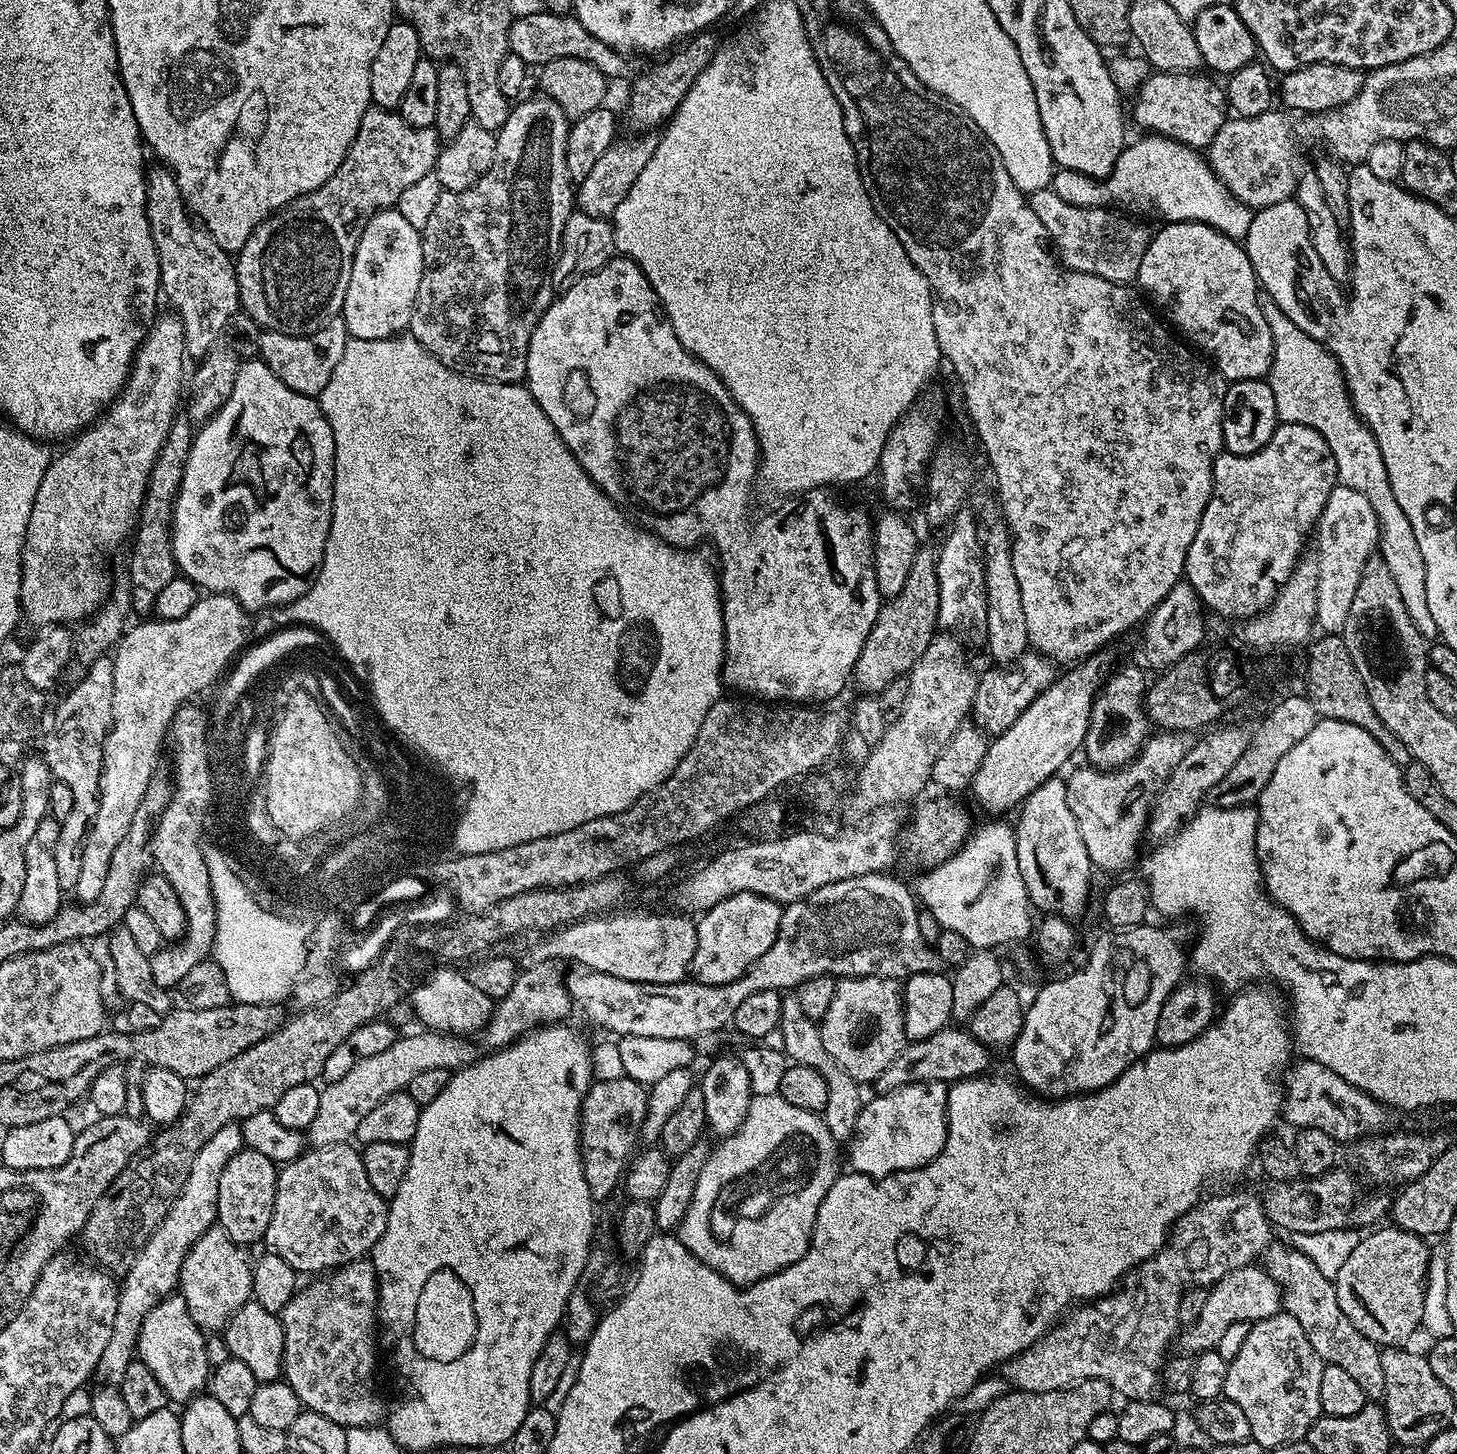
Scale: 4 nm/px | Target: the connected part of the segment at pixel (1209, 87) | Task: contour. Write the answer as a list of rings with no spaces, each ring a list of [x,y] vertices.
[[[1157,72],[1135,93],[1136,105],[1130,108],[1130,116],[1137,120],[1149,133],[1167,136],[1197,150],[1207,149],[1208,144],[1222,130],[1226,119],[1226,96],[1211,80],[1196,72]]]

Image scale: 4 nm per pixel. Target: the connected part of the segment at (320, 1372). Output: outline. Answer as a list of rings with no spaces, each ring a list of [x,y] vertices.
[[[361,1258],[352,1260],[349,1264],[341,1264],[339,1268],[329,1271],[327,1274],[321,1275],[313,1284],[301,1287],[290,1298],[290,1302],[279,1313],[282,1322],[282,1330],[284,1331],[284,1371],[282,1379],[290,1386],[290,1390],[294,1390],[294,1394],[298,1394],[301,1405],[309,1412],[317,1412],[326,1418],[330,1418],[330,1422],[338,1422],[343,1428],[353,1428],[354,1426],[370,1426],[371,1424],[379,1425],[386,1416],[386,1404],[384,1408],[384,1400],[376,1393],[376,1380],[372,1375],[376,1372],[376,1336],[378,1340],[378,1285],[376,1282],[376,1267],[373,1266],[371,1259]]]

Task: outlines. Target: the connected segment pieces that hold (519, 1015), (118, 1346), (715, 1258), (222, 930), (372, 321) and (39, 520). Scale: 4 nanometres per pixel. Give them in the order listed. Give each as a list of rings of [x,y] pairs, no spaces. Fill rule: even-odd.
[[[529,963],[527,967],[525,972],[523,969],[517,975],[510,994],[495,1001],[492,1017],[486,1022],[486,1026],[480,1029],[478,1040],[481,1040],[479,1040],[481,1045],[485,1044],[485,1049],[507,1048],[513,1040],[520,1039],[532,1029],[563,1021],[567,1017],[564,1015],[570,1010],[573,1011],[572,997],[566,987],[566,976],[560,973],[559,963]]]
[[[227,1124],[198,1150],[194,1163],[190,1166],[190,1174],[186,1174],[186,1182],[178,1194],[178,1198],[170,1206],[166,1218],[150,1234],[150,1238],[140,1249],[139,1254],[132,1260],[132,1265],[123,1273],[118,1284],[120,1297],[118,1298],[118,1314],[114,1314],[114,1330],[110,1334],[110,1342],[106,1342],[106,1350],[102,1350],[102,1358],[98,1358],[95,1370],[97,1377],[108,1380],[104,1382],[118,1382],[126,1374],[126,1366],[137,1355],[136,1343],[142,1330],[142,1322],[158,1302],[173,1295],[180,1282],[182,1262],[186,1262],[186,1254],[194,1246],[206,1230],[210,1230],[216,1223],[218,1210],[218,1178],[222,1178],[222,1170],[226,1170],[226,1162],[234,1158],[244,1147],[240,1124]]]
[[[772,1094],[772,1096],[753,1095],[750,1106],[746,1110],[746,1118],[742,1122],[742,1126],[738,1126],[738,1130],[732,1136],[723,1137],[713,1147],[712,1153],[708,1155],[706,1166],[702,1166],[702,1174],[698,1177],[698,1186],[694,1186],[694,1198],[690,1198],[690,1210],[686,1210],[686,1218],[682,1218],[680,1223],[681,1240],[691,1247],[693,1254],[702,1263],[714,1270],[718,1270],[718,1274],[725,1276],[731,1284],[747,1286],[758,1282],[762,1278],[773,1276],[782,1270],[786,1270],[786,1266],[794,1266],[794,1262],[798,1262],[806,1254],[806,1250],[812,1241],[812,1231],[816,1225],[818,1210],[822,1206],[826,1194],[830,1194],[830,1186],[834,1186],[836,1177],[841,1175],[840,1156],[842,1160],[842,1152],[841,1149],[839,1152],[836,1148],[839,1148],[838,1142],[830,1134],[830,1130],[826,1130],[826,1122],[823,1115],[810,1110],[798,1110],[798,1106],[793,1106],[791,1102],[786,1102],[786,1098],[782,1098],[778,1094]],[[723,1204],[744,1204],[744,1216],[738,1217],[737,1220],[732,1216],[712,1216],[712,1208],[720,1208]]]
[[[212,868],[208,873],[216,903],[214,958],[226,974],[226,986],[230,986],[233,1001],[237,1004],[280,1004],[283,996],[295,989],[296,979],[303,970],[300,958],[306,958],[307,954],[304,927],[295,927],[284,920],[274,920],[272,916],[266,916],[261,907],[251,907],[248,900],[244,900],[245,888],[236,884],[236,876],[232,876],[229,868]]]
[[[395,207],[385,208],[366,222],[356,243],[342,313],[351,339],[385,340],[401,335],[411,325],[418,286],[424,273],[421,235],[421,229],[410,226],[408,217]]]
[[[164,314],[157,315],[152,327],[148,329],[147,336],[144,337],[139,348],[136,349],[135,356],[132,357],[128,383],[120,391],[119,396],[87,428],[75,433],[74,439],[71,441],[71,443],[73,442],[72,448],[66,449],[61,456],[59,454],[53,455],[52,463],[48,465],[46,474],[42,474],[42,486],[38,486],[38,494],[34,494],[34,510],[30,510],[30,522],[26,526],[24,549],[20,555],[20,610],[25,621],[28,619],[32,624],[44,624],[40,626],[72,626],[94,615],[103,606],[105,600],[108,599],[114,580],[111,575],[108,577],[108,572],[104,569],[104,563],[107,562],[108,555],[124,539],[125,543],[133,535],[136,519],[140,517],[140,507],[146,494],[150,470],[154,470],[154,458],[158,458],[158,450],[162,450],[162,442],[166,442],[166,434],[170,434],[170,426],[178,414],[179,408],[176,407],[179,404],[181,407],[182,404],[182,393],[186,388],[184,360],[186,361],[184,331],[182,330],[180,317],[175,314],[169,314],[169,316],[164,316]]]

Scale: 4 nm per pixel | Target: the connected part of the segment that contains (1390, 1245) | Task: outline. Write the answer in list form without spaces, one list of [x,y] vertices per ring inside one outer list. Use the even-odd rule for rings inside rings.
[[[1395,1226],[1377,1227],[1369,1231],[1351,1251],[1350,1258],[1342,1265],[1334,1281],[1338,1294],[1338,1306],[1342,1306],[1342,1314],[1354,1322],[1354,1326],[1377,1346],[1384,1350],[1392,1350],[1404,1346],[1408,1339],[1421,1327],[1423,1318],[1423,1298],[1425,1277],[1428,1275],[1428,1259],[1430,1248],[1427,1248],[1425,1237],[1415,1236]]]

